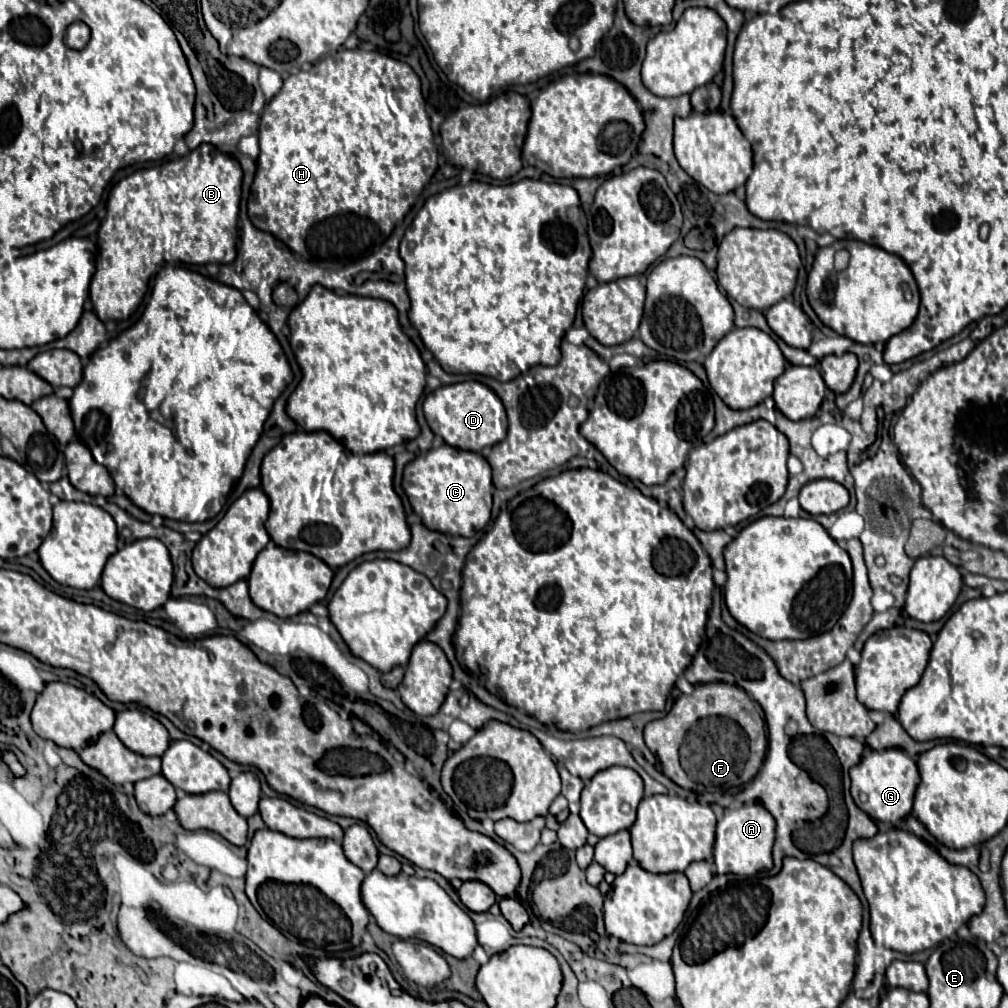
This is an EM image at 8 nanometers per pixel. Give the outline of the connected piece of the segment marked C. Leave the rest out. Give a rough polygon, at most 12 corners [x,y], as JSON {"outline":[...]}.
{"outline":[[451,445],[415,457],[403,491],[425,527],[471,537],[491,465]]}

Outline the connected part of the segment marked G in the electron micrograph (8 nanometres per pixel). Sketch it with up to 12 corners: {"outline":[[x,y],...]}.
{"outline":[[903,749],[869,751],[849,769],[871,819],[909,815],[919,785]]}

